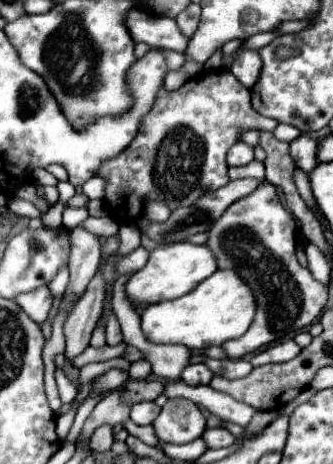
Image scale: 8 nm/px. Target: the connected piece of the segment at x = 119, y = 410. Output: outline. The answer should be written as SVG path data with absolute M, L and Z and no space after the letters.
M120 390L116 392L110 392L108 396L104 396L96 408L92 410L92 414L88 416L86 424L84 424L84 430L78 438L78 444L88 444L92 432L102 426L102 424L108 424L108 426L122 426L126 420L128 420L128 414L130 414L130 406L122 404L122 394Z

